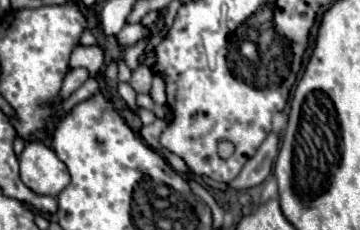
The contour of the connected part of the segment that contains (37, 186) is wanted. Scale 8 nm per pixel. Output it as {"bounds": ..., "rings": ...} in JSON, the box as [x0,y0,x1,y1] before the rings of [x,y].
{"bounds":[20,141,70,197],"rings":[[[30,141],[20,159],[20,179],[36,195],[56,197],[70,183],[66,165],[42,141]]]}

